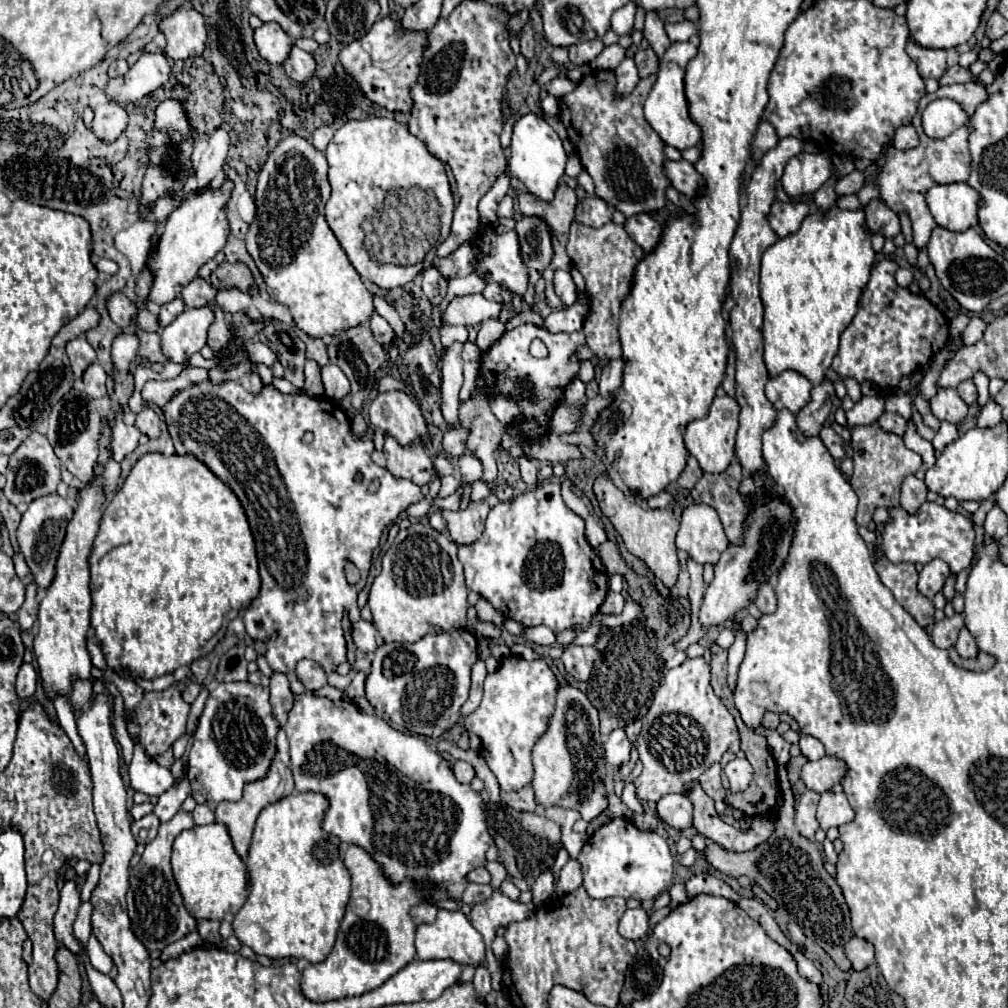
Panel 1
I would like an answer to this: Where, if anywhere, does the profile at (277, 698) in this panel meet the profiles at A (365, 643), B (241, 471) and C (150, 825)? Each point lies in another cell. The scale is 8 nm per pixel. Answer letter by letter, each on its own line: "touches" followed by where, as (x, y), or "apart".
A: apart
B: touches (282, 672)
C: apart

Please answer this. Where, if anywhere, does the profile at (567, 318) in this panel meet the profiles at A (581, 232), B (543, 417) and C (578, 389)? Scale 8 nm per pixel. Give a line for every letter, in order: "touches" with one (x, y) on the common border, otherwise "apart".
A: touches (585, 317)
B: touches (560, 332)
C: apart

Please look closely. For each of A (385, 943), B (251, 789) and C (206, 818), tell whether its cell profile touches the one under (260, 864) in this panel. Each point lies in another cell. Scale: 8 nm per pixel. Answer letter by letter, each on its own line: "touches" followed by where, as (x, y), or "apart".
A: touches (335, 939)
B: touches (256, 820)
C: apart

